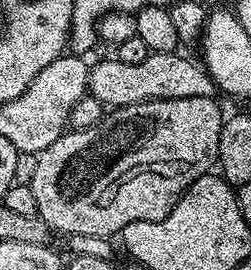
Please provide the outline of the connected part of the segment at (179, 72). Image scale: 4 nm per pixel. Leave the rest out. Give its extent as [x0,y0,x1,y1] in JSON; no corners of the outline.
[89,51,215,108]

